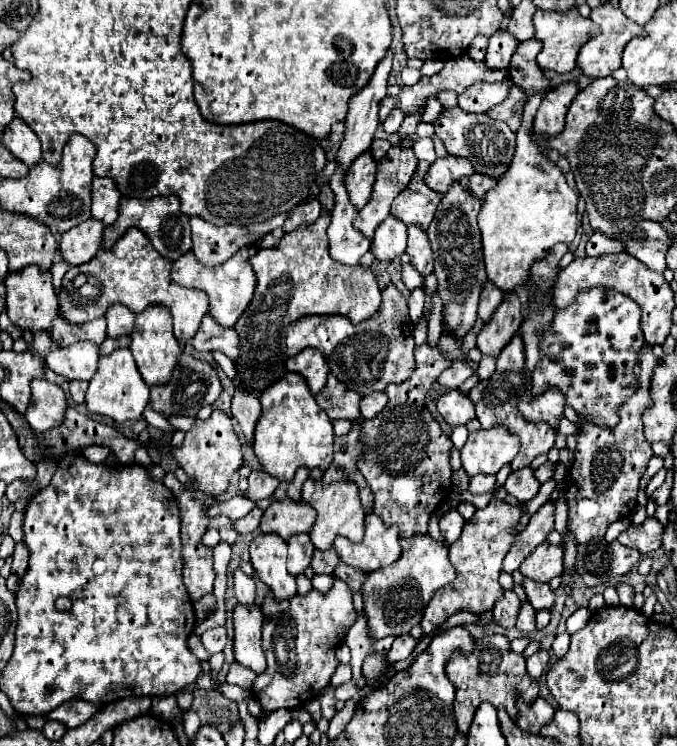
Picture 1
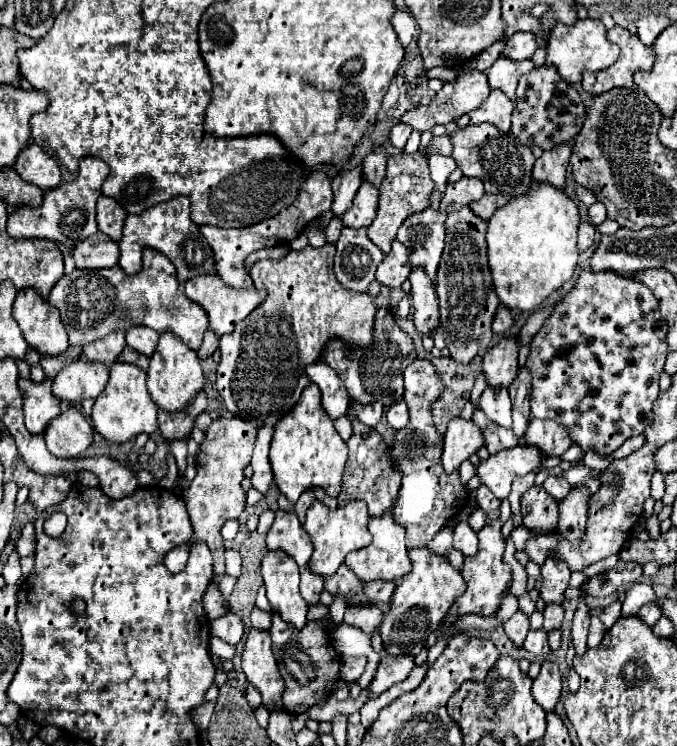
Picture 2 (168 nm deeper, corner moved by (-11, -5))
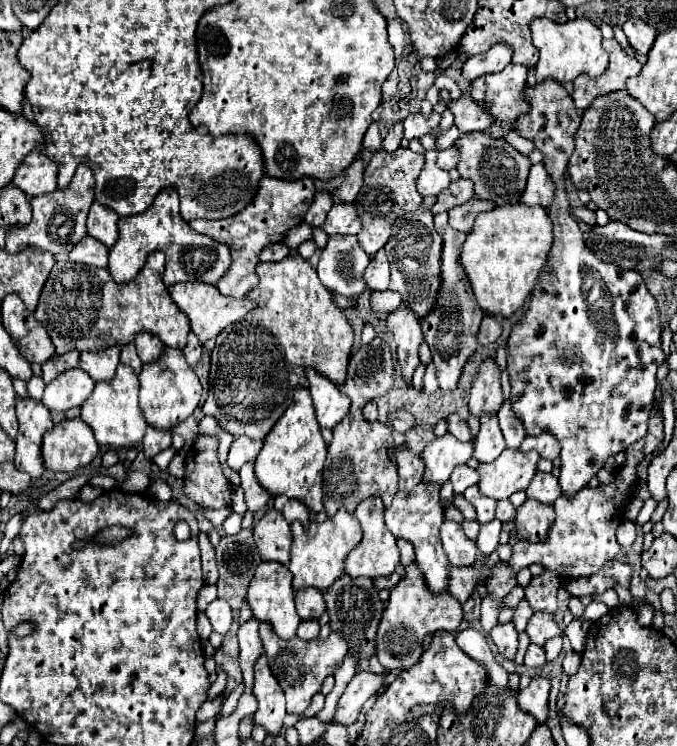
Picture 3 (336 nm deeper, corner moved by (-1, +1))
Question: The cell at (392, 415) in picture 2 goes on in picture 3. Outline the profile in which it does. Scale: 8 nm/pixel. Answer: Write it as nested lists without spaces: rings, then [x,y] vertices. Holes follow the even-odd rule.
[[[398,410],[398,412],[394,412],[392,416],[390,416],[390,422],[392,422],[392,428],[396,430],[396,432],[408,432],[408,430],[412,430],[414,426],[416,426],[416,420],[414,420],[414,416],[410,414],[410,412],[404,412],[404,410]]]

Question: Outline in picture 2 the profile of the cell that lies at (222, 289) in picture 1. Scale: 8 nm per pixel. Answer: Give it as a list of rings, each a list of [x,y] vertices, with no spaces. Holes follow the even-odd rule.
[[[194,276],[192,280],[188,280],[184,284],[184,294],[200,304],[206,314],[208,314],[208,320],[210,320],[210,328],[216,332],[216,336],[224,336],[224,334],[230,334],[236,324],[240,320],[244,320],[256,306],[260,306],[264,302],[264,290],[258,290],[258,288],[244,288],[244,290],[236,290],[236,288],[228,288],[218,276]]]

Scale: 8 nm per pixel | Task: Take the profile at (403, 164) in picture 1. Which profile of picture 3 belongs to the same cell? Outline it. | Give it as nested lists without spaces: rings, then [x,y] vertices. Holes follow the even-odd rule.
[[[398,148],[394,154],[388,154],[386,150],[376,150],[372,160],[368,162],[364,170],[364,184],[354,200],[354,206],[358,218],[362,220],[358,242],[362,244],[362,250],[370,258],[388,242],[392,224],[402,214],[418,210],[418,206],[422,204],[422,196],[416,190],[416,178],[422,168],[424,168],[424,158],[414,154],[410,148]]]

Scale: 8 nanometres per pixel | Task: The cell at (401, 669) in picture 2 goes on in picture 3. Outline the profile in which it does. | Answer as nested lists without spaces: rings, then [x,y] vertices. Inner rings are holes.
[[[358,672],[346,686],[344,694],[338,700],[336,712],[334,712],[334,720],[336,724],[342,726],[350,726],[352,722],[356,722],[364,702],[376,694],[376,690],[382,686],[386,678],[386,672],[382,676],[372,674],[372,672]]]

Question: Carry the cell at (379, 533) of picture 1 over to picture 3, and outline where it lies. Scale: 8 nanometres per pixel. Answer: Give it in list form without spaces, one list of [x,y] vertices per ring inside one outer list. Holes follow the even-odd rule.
[[[378,496],[364,500],[356,510],[354,510],[356,520],[362,526],[364,538],[362,542],[348,554],[346,558],[346,574],[352,578],[358,576],[368,576],[368,578],[380,578],[380,576],[390,576],[396,566],[400,564],[400,554],[398,554],[398,546],[396,546],[396,538],[390,534],[390,530],[386,530],[384,524],[384,504]]]

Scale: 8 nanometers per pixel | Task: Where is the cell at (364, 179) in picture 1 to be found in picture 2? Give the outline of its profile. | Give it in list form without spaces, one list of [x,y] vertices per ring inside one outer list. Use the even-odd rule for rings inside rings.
[[[364,180],[354,196],[352,208],[348,208],[348,212],[344,212],[342,216],[344,226],[368,228],[376,218],[376,204],[378,204],[378,188],[374,184],[366,184]]]

